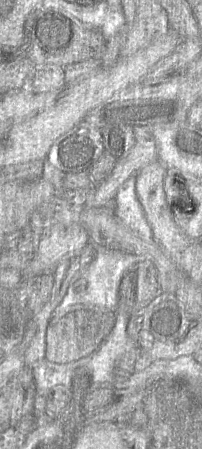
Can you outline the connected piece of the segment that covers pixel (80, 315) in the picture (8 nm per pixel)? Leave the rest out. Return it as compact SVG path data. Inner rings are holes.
M75 305L56 323L49 323L46 330L45 359L52 363L66 364L92 354L110 334L115 325L115 311Z

